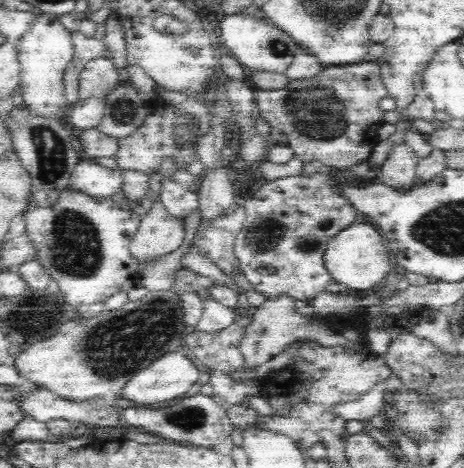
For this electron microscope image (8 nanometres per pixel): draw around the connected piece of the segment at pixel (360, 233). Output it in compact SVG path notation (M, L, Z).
M354 223L350 225L348 229L344 229L340 235L332 237L332 241L328 241L328 247L324 251L324 267L326 271L330 273L334 285L344 285L344 289L348 291L366 291L366 289L378 289L382 285L382 281L388 281L384 279L390 271L390 265L394 265L394 259L390 255L390 251L386 249L386 241L384 237L372 227L372 225L366 225L366 223Z

